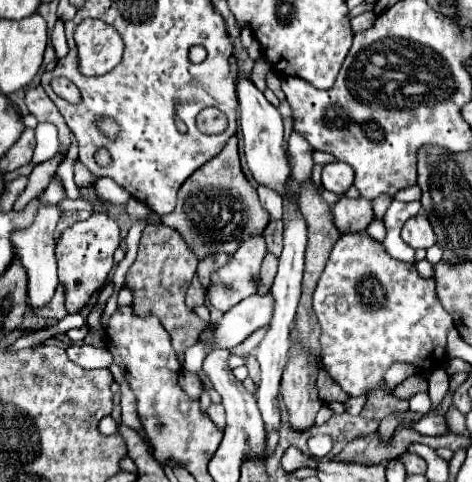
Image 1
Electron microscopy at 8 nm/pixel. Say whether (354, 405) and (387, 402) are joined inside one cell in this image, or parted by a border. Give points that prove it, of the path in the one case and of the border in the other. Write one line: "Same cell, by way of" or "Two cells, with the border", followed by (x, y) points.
Two cells, with the border (360, 416), (361, 411), (365, 408), (368, 398), (370, 397), (370, 394), (372, 394), (373, 391)

